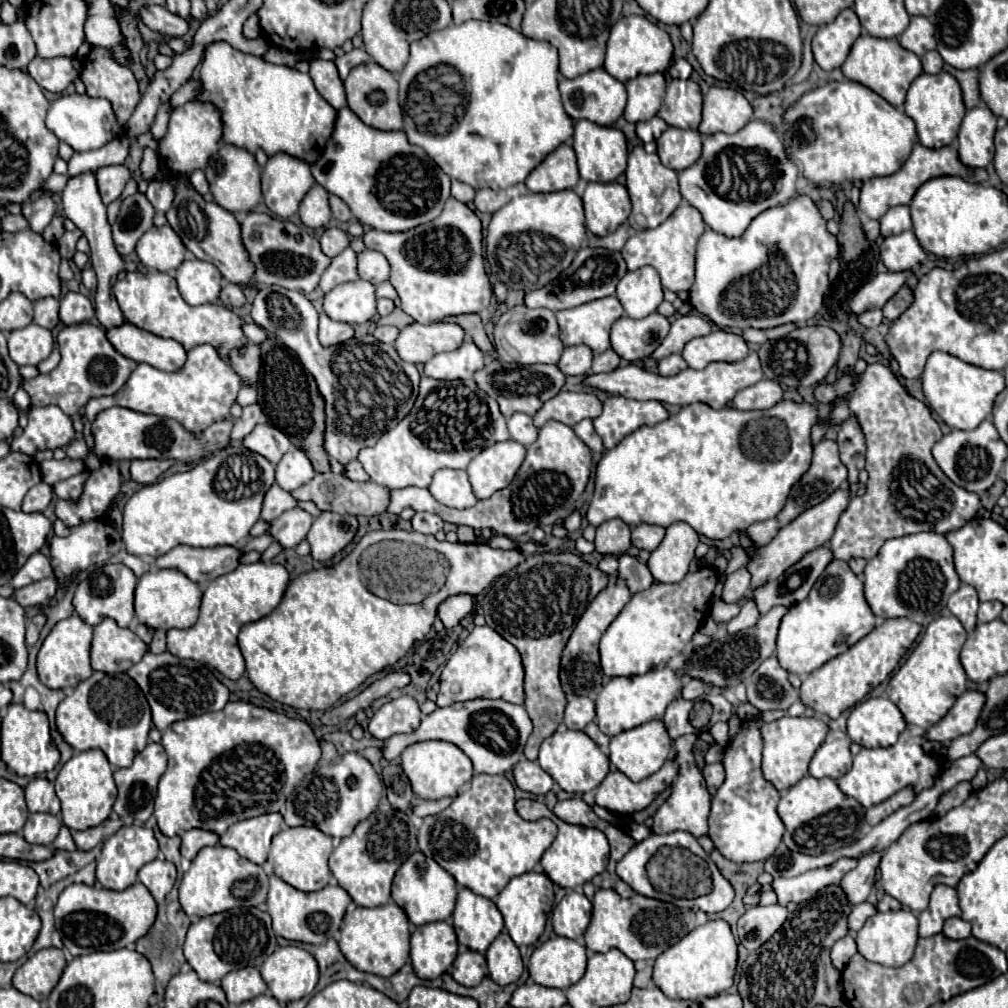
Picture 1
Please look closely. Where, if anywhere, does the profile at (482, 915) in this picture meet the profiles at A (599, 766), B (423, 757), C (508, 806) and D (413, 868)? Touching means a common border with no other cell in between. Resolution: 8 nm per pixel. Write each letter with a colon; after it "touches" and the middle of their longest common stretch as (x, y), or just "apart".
A: apart
B: apart
C: touches (476, 893)
D: touches (455, 903)

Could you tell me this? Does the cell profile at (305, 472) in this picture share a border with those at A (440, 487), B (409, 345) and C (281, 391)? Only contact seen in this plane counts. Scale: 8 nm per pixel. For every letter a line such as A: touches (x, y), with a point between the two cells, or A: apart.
A: apart
B: apart
C: touches (306, 456)

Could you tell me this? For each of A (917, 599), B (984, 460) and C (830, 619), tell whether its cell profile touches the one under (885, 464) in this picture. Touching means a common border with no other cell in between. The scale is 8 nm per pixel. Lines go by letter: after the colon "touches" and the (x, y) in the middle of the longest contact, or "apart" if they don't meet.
A: touches (903, 536)
B: touches (946, 474)
C: touches (840, 559)

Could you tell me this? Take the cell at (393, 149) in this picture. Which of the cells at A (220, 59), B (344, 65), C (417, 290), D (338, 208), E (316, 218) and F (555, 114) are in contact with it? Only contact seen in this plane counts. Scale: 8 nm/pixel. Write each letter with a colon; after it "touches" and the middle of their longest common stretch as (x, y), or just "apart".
A: touches (328, 139)
B: apart
C: touches (411, 228)
D: touches (344, 202)
E: touches (323, 187)
F: touches (427, 154)

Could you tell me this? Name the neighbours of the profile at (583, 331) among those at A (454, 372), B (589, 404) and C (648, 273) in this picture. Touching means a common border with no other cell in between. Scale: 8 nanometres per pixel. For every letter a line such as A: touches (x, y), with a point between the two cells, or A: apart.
A: apart
B: apart
C: touches (620, 304)

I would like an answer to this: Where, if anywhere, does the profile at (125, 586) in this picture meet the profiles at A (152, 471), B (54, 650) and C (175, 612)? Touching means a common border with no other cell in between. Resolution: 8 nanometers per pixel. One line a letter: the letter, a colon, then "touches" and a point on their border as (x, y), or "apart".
A: apart
B: touches (82, 619)
C: touches (133, 601)

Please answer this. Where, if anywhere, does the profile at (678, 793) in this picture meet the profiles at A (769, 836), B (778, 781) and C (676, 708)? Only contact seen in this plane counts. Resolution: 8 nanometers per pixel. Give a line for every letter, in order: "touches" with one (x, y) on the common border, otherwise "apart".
A: touches (709, 814)
B: apart
C: touches (685, 734)

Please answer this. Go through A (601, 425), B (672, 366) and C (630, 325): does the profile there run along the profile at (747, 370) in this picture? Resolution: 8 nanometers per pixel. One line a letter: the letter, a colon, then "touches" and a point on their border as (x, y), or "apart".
A: touches (637, 398)
B: touches (671, 374)
C: touches (632, 363)

